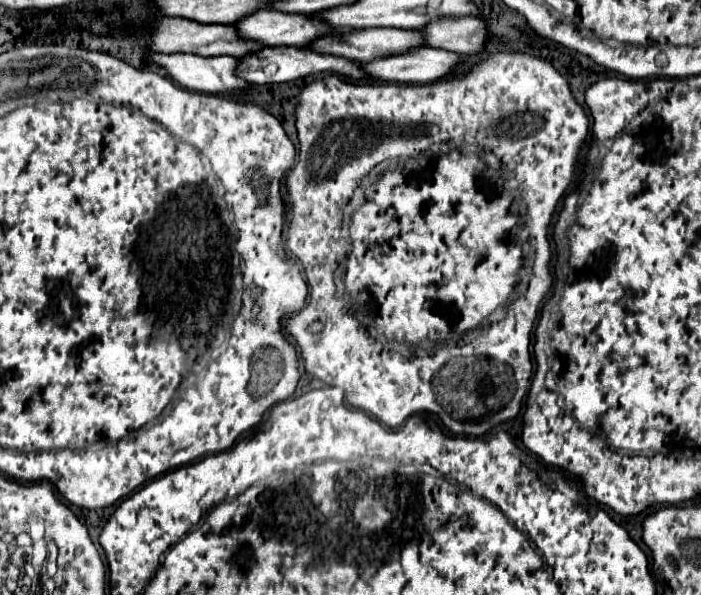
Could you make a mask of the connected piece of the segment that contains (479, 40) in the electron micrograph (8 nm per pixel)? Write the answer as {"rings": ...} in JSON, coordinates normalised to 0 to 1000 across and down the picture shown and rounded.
{"rings":[[[625,29],[596,49],[608,79],[648,89],[682,89],[693,69],[693,42],[685,29]]]}

